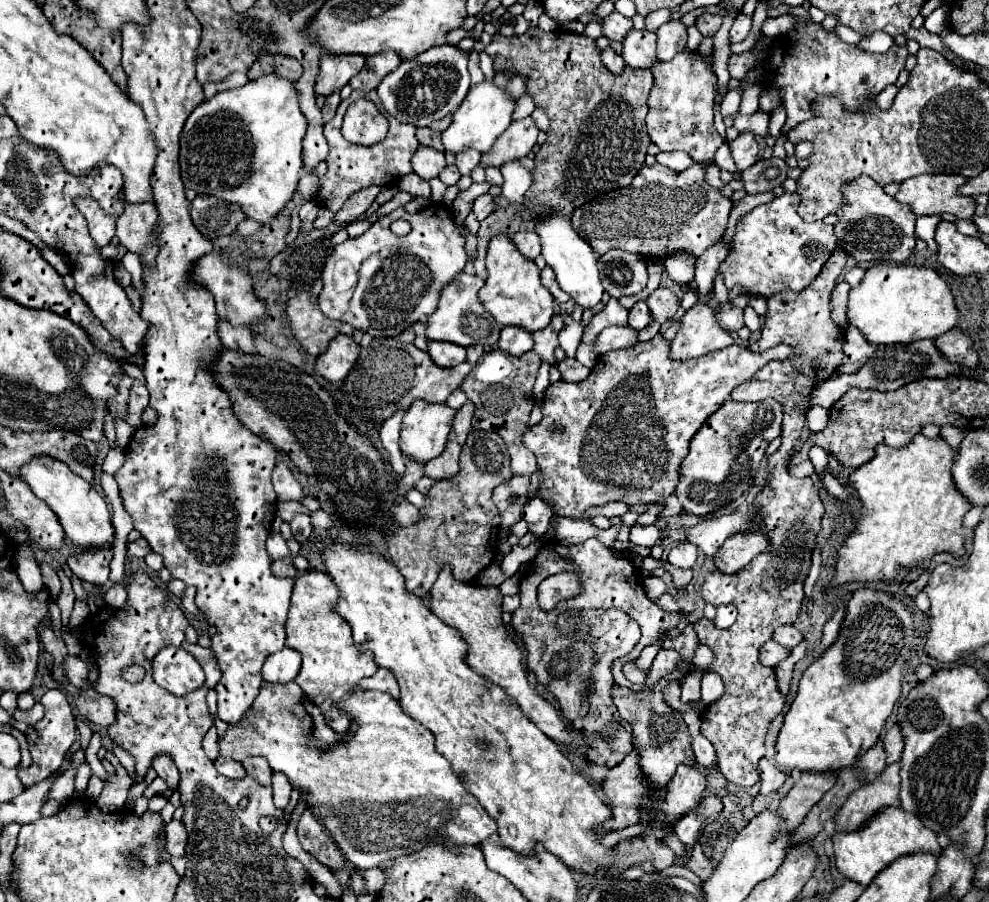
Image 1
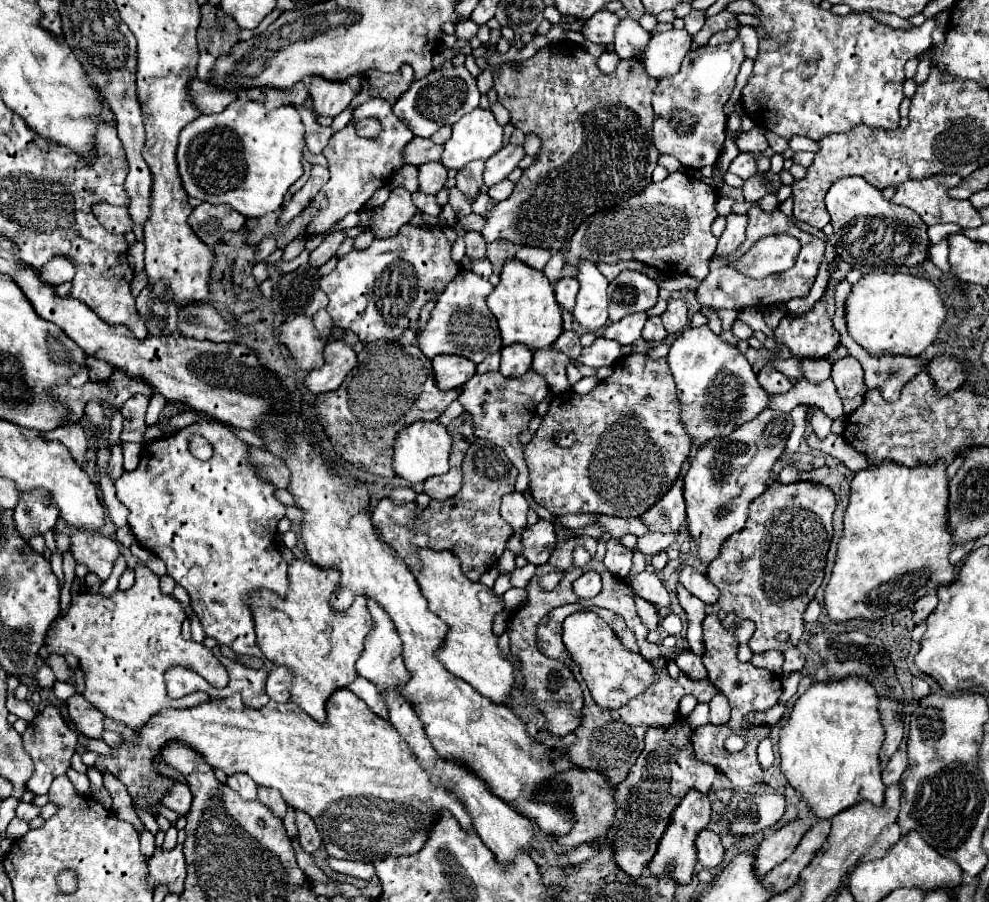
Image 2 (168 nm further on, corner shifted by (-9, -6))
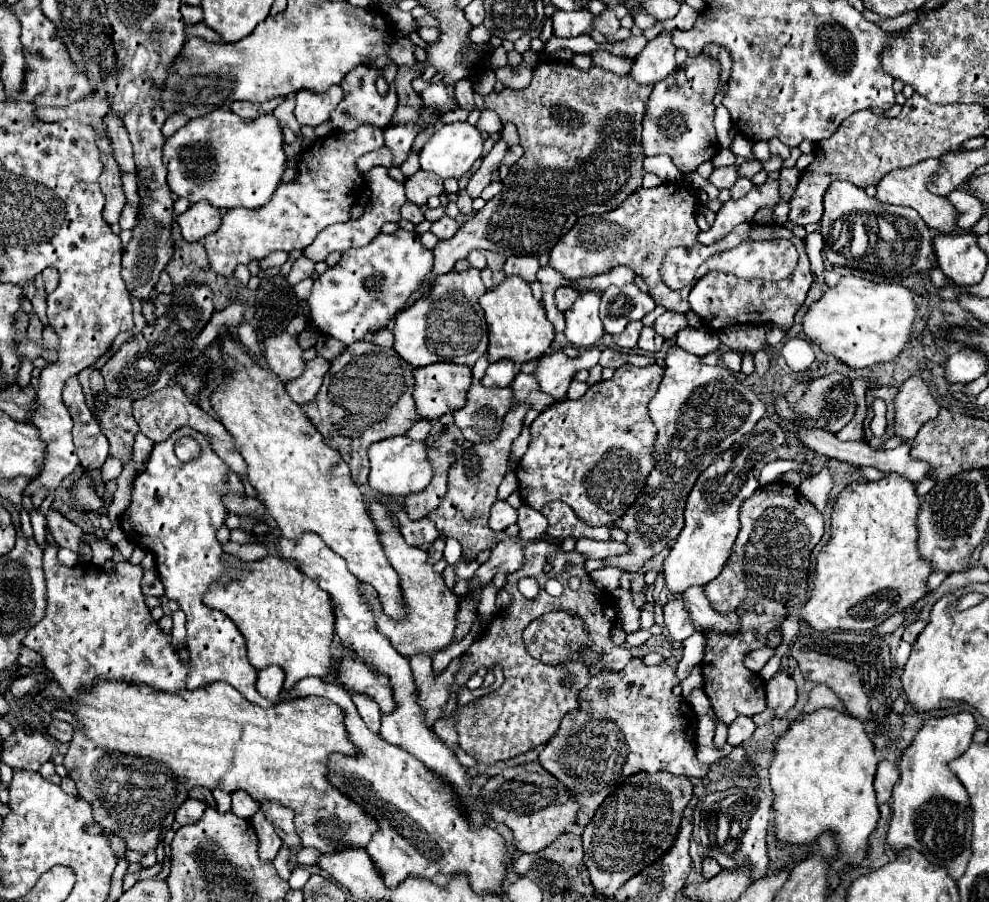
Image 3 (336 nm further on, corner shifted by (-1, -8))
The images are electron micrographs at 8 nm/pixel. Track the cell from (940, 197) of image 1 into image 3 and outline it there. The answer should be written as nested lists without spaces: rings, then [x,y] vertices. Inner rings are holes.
[[[925,159],[925,163],[919,163],[917,167],[909,167],[909,169],[901,169],[901,171],[893,171],[889,175],[885,175],[885,179],[881,179],[881,183],[877,185],[877,199],[881,203],[891,203],[891,205],[905,205],[915,209],[921,219],[927,223],[927,227],[937,229],[941,233],[955,233],[957,231],[957,209],[953,207],[953,203],[949,203],[947,197],[939,197],[933,195],[927,185],[929,181],[935,177],[935,173],[943,167],[943,163],[939,159]]]

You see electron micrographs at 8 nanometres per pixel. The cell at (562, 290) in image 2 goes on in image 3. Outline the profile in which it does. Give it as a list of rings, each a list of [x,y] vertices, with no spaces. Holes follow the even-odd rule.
[[[569,285],[559,287],[559,289],[557,289],[557,293],[555,293],[555,303],[557,303],[557,309],[567,311],[567,309],[573,305],[573,301],[577,299],[577,295],[579,295],[579,291],[575,291],[575,289],[573,289],[573,287],[569,287]]]

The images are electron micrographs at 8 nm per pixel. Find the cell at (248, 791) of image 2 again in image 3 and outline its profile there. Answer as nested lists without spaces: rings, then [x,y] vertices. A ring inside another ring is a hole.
[[[233,791],[231,799],[233,799],[231,811],[243,819],[251,819],[253,811],[257,811],[257,807],[259,807],[259,803],[251,795],[247,795],[245,791]]]

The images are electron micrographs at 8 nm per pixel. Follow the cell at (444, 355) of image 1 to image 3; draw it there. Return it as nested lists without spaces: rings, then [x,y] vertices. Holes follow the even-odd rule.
[[[433,363],[413,371],[413,399],[421,419],[439,419],[465,405],[471,369],[455,363]]]

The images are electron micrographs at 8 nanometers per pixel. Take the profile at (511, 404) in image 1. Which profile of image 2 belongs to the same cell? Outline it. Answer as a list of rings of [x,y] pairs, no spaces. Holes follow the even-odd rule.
[[[529,369],[523,377],[503,377],[499,371],[495,373],[483,373],[475,375],[469,379],[459,395],[459,403],[465,407],[465,411],[473,417],[473,431],[477,437],[487,439],[501,447],[509,461],[517,467],[519,477],[517,477],[517,491],[525,491],[529,485],[529,469],[525,465],[525,455],[523,455],[523,445],[519,443],[519,433],[527,429],[531,417],[535,415],[535,407],[547,397],[549,387],[545,379]]]

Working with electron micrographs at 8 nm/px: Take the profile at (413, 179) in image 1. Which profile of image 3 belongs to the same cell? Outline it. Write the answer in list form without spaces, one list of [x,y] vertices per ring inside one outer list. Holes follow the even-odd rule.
[[[405,201],[405,205],[401,207],[401,217],[407,219],[407,221],[411,221],[411,223],[415,223],[415,225],[425,219],[423,211],[419,207],[415,207],[415,203],[411,203],[411,201]]]

